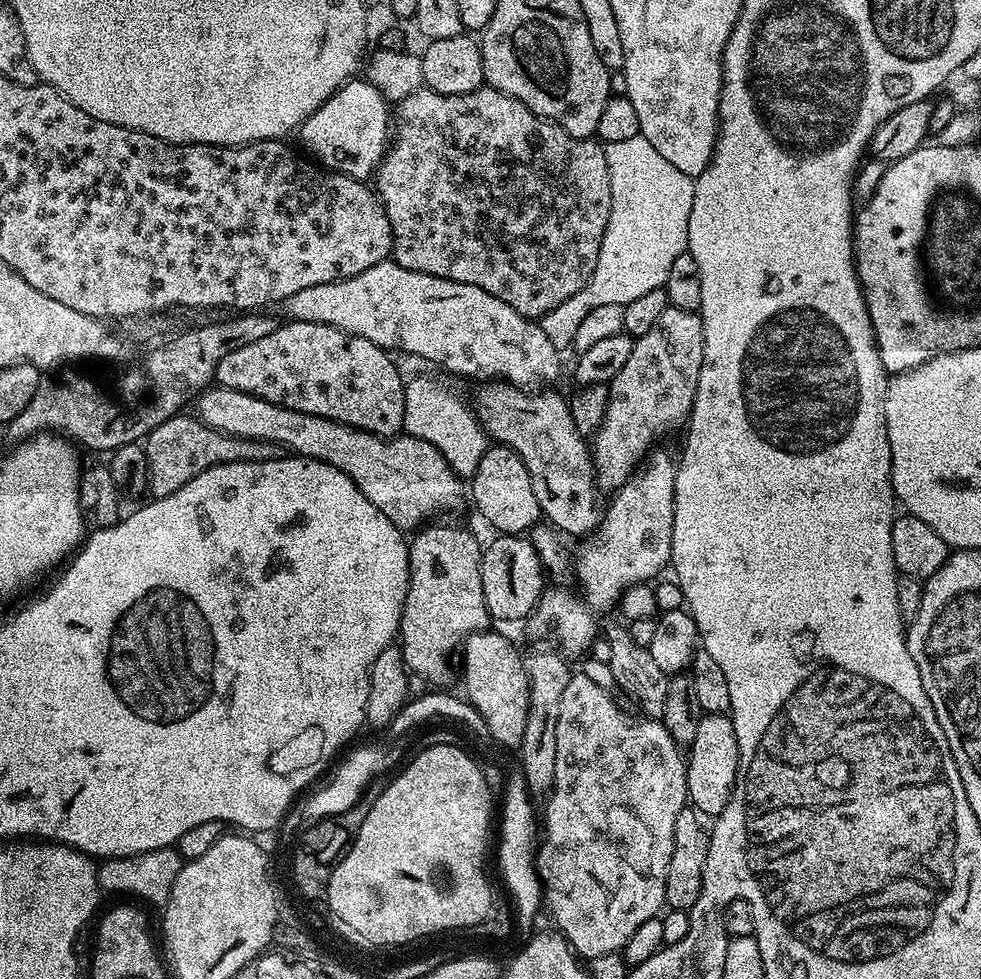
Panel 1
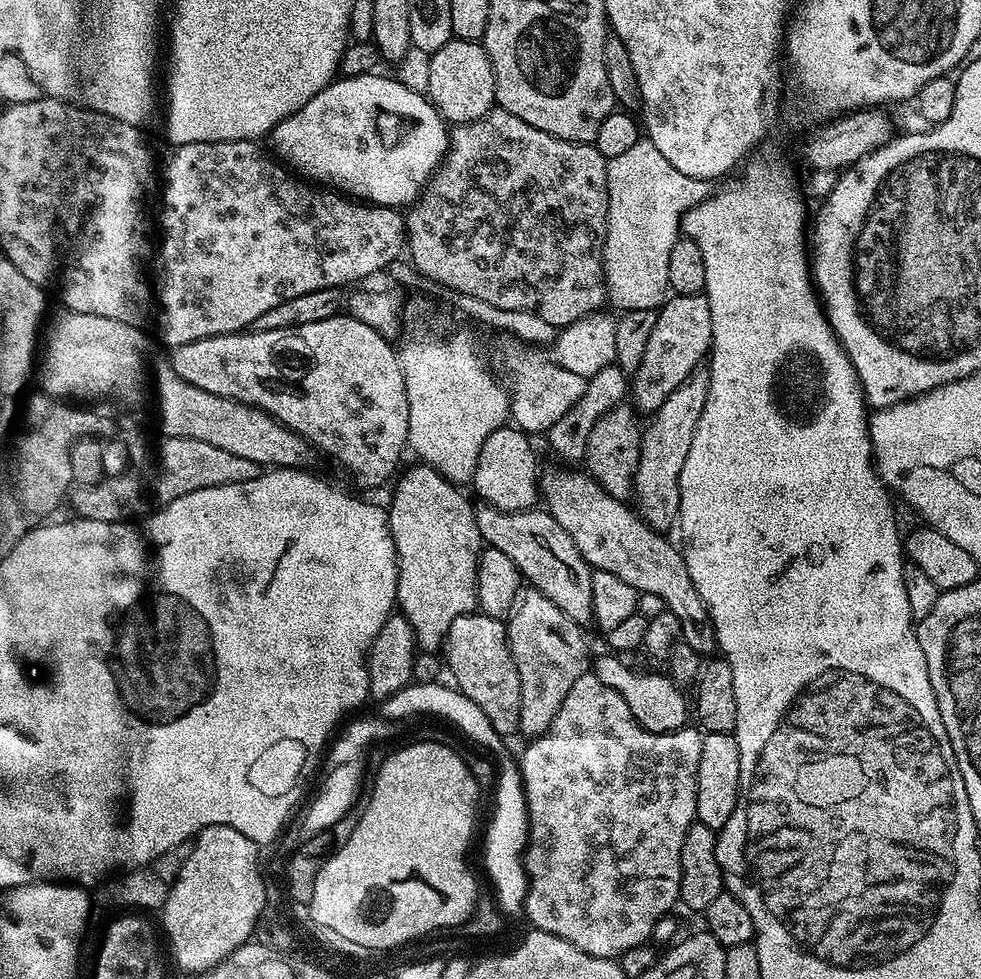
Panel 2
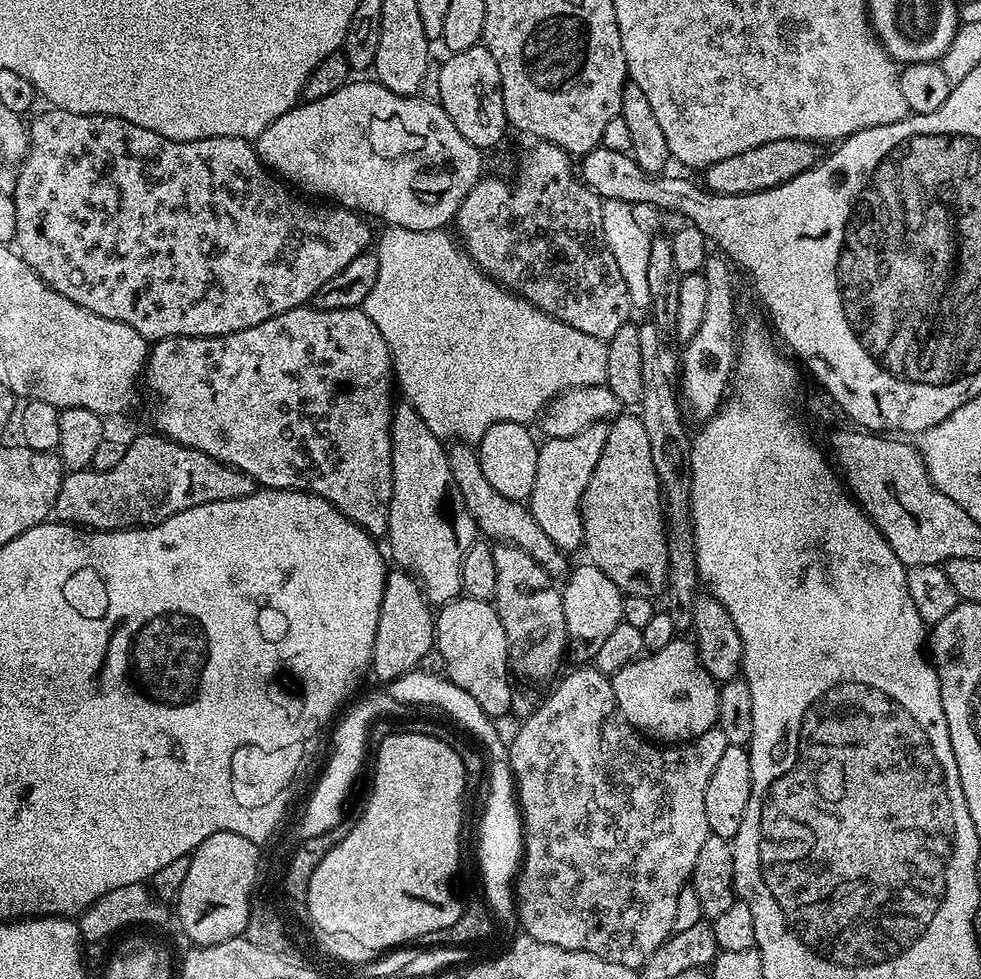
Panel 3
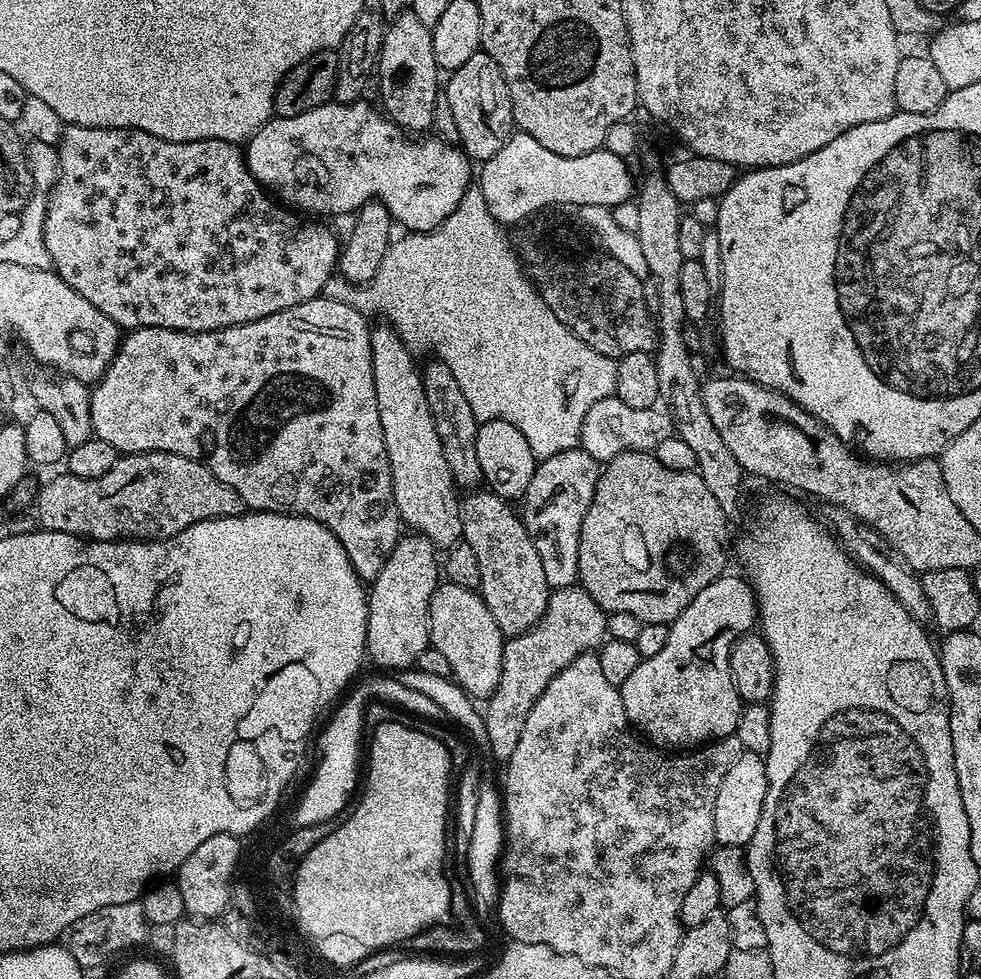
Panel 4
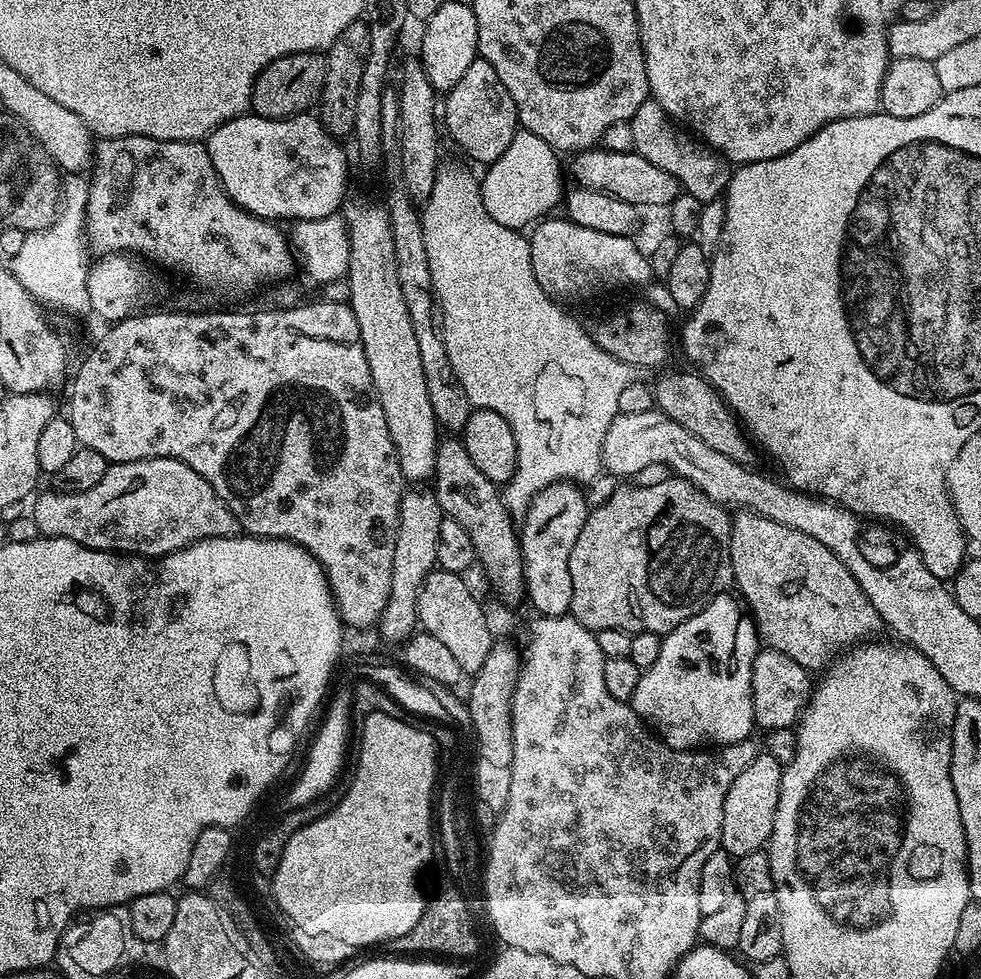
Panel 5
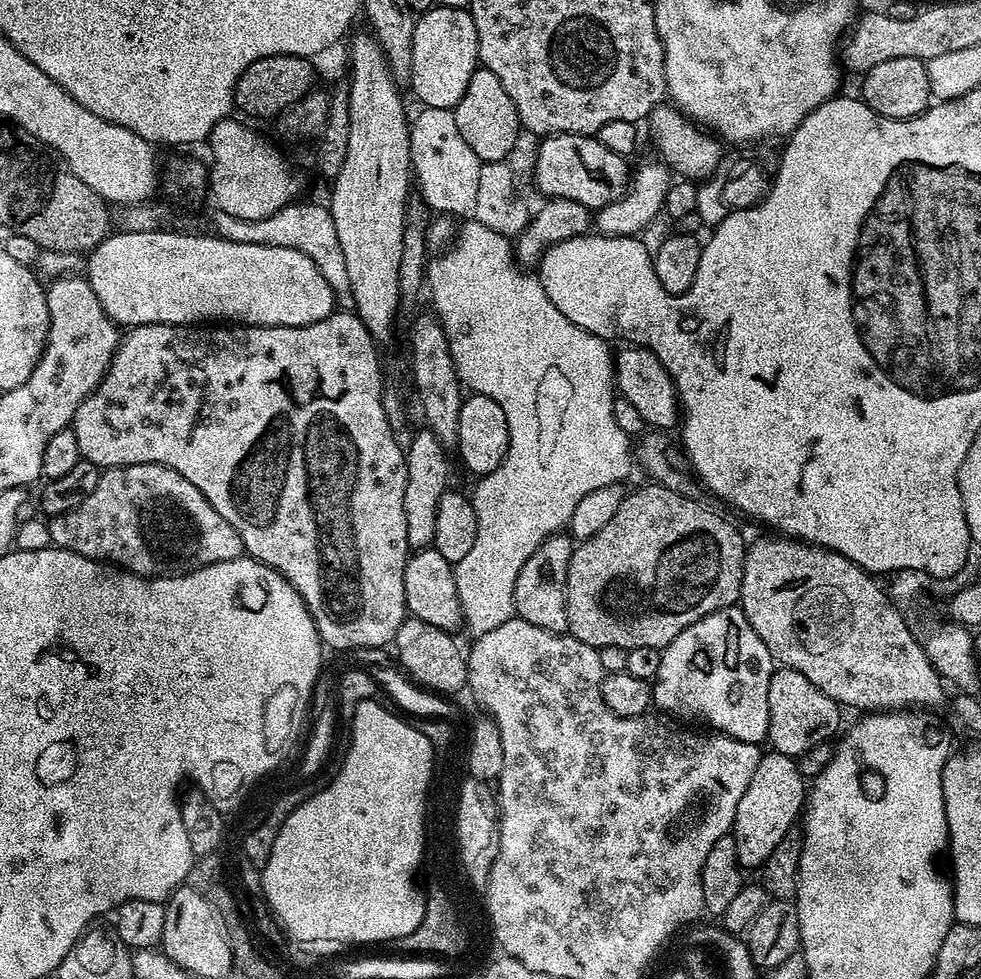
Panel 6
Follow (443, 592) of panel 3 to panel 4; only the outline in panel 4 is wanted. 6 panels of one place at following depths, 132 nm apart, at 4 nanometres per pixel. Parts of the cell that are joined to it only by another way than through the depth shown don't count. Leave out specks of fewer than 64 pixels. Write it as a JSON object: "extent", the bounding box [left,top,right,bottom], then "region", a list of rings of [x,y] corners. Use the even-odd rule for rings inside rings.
{"extent":[370,322,464,546],"region":[[[380,322],[370,331],[370,348],[372,365],[374,366],[374,394],[378,394],[378,410],[382,418],[382,434],[386,442],[386,450],[390,458],[392,471],[392,489],[394,502],[398,506],[398,514],[405,525],[408,524],[413,533],[425,536],[433,545],[451,546],[464,535],[462,518],[460,517],[461,497],[457,486],[452,481],[450,466],[446,466],[446,458],[442,454],[442,442],[438,438],[438,430],[434,430],[434,418],[430,418],[430,406],[426,402],[424,377],[421,369],[416,368],[417,357],[402,342],[395,328]]]}

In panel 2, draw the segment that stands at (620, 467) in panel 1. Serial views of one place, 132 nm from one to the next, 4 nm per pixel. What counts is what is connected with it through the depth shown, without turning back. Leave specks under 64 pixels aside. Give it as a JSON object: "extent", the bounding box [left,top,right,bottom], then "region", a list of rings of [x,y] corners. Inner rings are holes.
{"extent":[630,294,712,414],"region":[[[701,294],[699,296],[677,296],[665,299],[658,309],[656,325],[650,333],[650,342],[646,342],[646,354],[642,354],[642,362],[638,370],[630,380],[630,400],[641,413],[651,414],[659,410],[662,402],[686,382],[686,378],[691,376],[705,363],[706,357],[712,350],[712,323],[710,322],[710,302],[708,297]]]}

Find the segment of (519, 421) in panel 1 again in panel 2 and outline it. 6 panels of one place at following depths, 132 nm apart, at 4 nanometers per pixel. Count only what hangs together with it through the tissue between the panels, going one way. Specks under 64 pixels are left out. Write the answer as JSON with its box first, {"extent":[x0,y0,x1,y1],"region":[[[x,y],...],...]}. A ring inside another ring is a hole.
{"extent":[542,466,717,658],"region":[[[560,466],[557,472],[543,473],[542,476],[542,500],[545,500],[546,510],[570,534],[574,546],[582,554],[582,558],[587,562],[588,567],[606,574],[614,574],[617,578],[622,578],[630,586],[634,586],[637,593],[649,592],[658,594],[659,598],[665,602],[667,611],[674,614],[680,623],[680,634],[682,640],[688,643],[691,649],[695,650],[702,658],[712,658],[717,655],[716,631],[712,625],[710,614],[698,594],[694,590],[694,582],[690,582],[690,570],[686,570],[684,553],[679,547],[676,548],[667,540],[667,535],[661,534],[657,529],[651,528],[644,523],[643,519],[635,511],[631,512],[627,503],[618,501],[601,486],[597,480],[593,480],[587,471],[567,472],[567,467]]]}

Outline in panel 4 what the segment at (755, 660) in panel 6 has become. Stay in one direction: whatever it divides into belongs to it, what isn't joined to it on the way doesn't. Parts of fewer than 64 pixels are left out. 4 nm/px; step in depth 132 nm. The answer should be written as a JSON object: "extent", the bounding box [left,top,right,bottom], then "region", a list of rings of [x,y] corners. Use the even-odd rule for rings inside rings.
{"extent":[619,575,758,750],"region":[[[723,575],[714,582],[710,582],[710,586],[706,586],[706,590],[702,590],[698,594],[698,598],[694,598],[694,602],[690,602],[690,606],[686,606],[686,610],[682,610],[682,614],[678,614],[678,618],[668,625],[666,646],[662,646],[662,651],[660,651],[659,654],[654,654],[654,658],[641,659],[638,670],[634,670],[634,674],[630,674],[630,678],[626,678],[626,682],[619,685],[622,706],[628,715],[628,723],[632,725],[637,733],[647,737],[653,745],[663,746],[668,750],[688,750],[693,746],[703,746],[713,740],[720,740],[724,736],[731,736],[736,731],[742,701],[732,681],[732,675],[730,674],[730,654],[732,653],[732,647],[736,639],[740,636],[744,636],[747,632],[753,631],[753,629],[757,627],[758,609],[756,606],[756,594],[753,592],[752,586],[748,583],[747,579],[728,579],[729,577],[727,575]]]}

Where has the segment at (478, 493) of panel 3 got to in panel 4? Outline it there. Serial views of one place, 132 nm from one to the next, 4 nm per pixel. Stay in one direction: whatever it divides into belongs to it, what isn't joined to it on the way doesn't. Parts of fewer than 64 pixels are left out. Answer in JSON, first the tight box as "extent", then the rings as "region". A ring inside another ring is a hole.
{"extent":[422,358,484,489],"region":[[[435,358],[429,361],[429,364],[422,368],[426,402],[430,406],[430,418],[434,418],[434,430],[438,430],[438,438],[442,442],[446,466],[450,466],[452,481],[457,489],[475,489],[484,478],[482,466],[478,466],[478,450],[474,450],[480,424],[474,410],[470,410],[470,402],[466,402],[466,394],[462,394],[462,386],[458,386],[458,378],[450,374],[450,366]]]}

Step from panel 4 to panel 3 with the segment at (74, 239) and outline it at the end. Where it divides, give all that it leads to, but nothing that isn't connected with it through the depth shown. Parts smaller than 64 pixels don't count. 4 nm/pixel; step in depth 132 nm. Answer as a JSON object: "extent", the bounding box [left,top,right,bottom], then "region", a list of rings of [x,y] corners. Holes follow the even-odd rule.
{"extent":[10,106,374,341],"region":[[[51,106],[45,109],[36,121],[31,121],[28,152],[15,169],[16,185],[10,188],[18,218],[15,251],[19,252],[26,266],[37,272],[55,292],[62,294],[62,298],[70,298],[70,302],[94,314],[102,314],[102,318],[122,322],[138,330],[138,334],[149,341],[165,340],[171,336],[225,336],[250,326],[258,326],[258,322],[266,322],[286,310],[305,307],[312,296],[318,294],[318,290],[322,290],[330,278],[334,278],[334,274],[342,274],[342,270],[346,270],[346,266],[350,266],[350,262],[354,262],[360,252],[369,251],[371,244],[368,243],[371,240],[373,243],[374,232],[372,236],[367,219],[361,218],[351,208],[325,206],[297,194],[265,168],[255,147],[247,140],[229,136],[171,140],[162,138],[162,134],[154,134],[154,130],[134,126],[134,122],[126,122],[122,118],[70,114],[70,110]]]}

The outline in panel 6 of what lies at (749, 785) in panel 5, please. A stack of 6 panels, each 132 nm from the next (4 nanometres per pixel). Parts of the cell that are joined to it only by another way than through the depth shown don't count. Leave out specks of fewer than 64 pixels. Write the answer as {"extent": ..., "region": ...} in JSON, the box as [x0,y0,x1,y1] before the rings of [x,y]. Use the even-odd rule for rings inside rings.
{"extent":[731,751,806,869],"region":[[[765,751],[758,762],[758,770],[754,770],[754,778],[750,778],[750,786],[746,786],[746,794],[738,802],[738,810],[734,814],[732,823],[731,837],[736,842],[738,850],[738,862],[741,869],[759,869],[774,854],[774,846],[782,842],[786,833],[793,831],[792,824],[801,819],[802,809],[806,803],[806,777],[800,772],[799,763],[793,757],[782,754],[781,752]]]}

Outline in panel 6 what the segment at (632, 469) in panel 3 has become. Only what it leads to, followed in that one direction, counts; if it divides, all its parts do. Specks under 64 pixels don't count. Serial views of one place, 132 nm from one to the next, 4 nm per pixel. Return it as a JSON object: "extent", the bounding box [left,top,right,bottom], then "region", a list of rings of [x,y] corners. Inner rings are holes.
{"extent":[566,482,746,650],"region":[[[648,482],[645,488],[640,488],[637,492],[632,492],[616,508],[616,513],[593,534],[589,540],[584,540],[575,545],[568,567],[568,581],[566,582],[566,618],[568,619],[567,631],[578,642],[586,642],[586,646],[599,650],[602,647],[616,646],[624,649],[648,646],[650,648],[663,649],[686,626],[698,622],[704,616],[709,616],[712,612],[723,612],[735,605],[740,599],[742,590],[742,566],[744,565],[744,554],[746,551],[746,540],[740,537],[740,532],[724,516],[719,516],[716,512],[711,512],[708,508],[703,508],[692,496],[683,496],[680,492],[675,492],[665,488],[659,482]]]}

